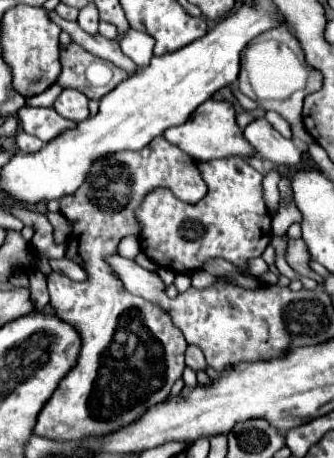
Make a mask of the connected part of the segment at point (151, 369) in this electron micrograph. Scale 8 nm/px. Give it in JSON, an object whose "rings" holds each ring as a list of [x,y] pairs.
{"rings":[[[163,136],[151,140],[151,144],[139,152],[117,152],[115,156],[97,160],[79,192],[63,196],[61,200],[61,214],[73,224],[67,258],[81,264],[89,274],[89,280],[51,282],[49,296],[55,314],[79,330],[83,344],[75,368],[59,382],[55,394],[39,412],[37,424],[33,428],[33,434],[37,436],[49,440],[75,440],[75,442],[103,438],[127,424],[133,424],[151,406],[163,402],[169,396],[175,380],[183,376],[185,370],[183,354],[187,348],[183,332],[179,332],[179,328],[171,324],[171,318],[159,306],[151,306],[151,302],[129,294],[123,288],[123,282],[105,264],[105,256],[115,254],[117,244],[123,236],[129,234],[135,236],[139,232],[139,224],[135,220],[133,210],[137,208],[137,204],[141,204],[143,196],[155,188],[169,188],[183,202],[199,202],[207,194],[207,184],[199,176],[193,158],[175,148],[173,144],[169,144]]]}

